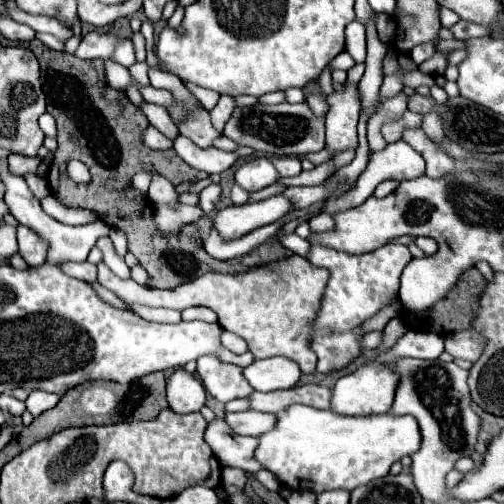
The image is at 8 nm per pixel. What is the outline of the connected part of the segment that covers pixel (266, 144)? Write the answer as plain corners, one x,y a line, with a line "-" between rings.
279,103
279,105
253,105
237,107
227,121
223,135
239,145
247,145
259,153
291,157
299,153
315,153
323,149
323,119
315,119
307,103

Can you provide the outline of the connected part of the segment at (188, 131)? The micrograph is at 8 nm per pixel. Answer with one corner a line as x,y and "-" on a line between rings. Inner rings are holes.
201,109
199,113
191,115
185,123
177,125
179,127
179,133
189,137
197,147
201,149
209,149
213,145
213,141
217,137
221,137
219,131
215,131
215,127
211,125
209,121
209,113
205,109

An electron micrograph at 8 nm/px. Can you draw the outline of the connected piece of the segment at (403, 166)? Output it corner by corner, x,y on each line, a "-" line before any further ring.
395,141
391,145
387,145
383,151
375,151
371,153
369,157
369,163
367,163
367,169
359,175
357,179
357,187
353,191
349,191
347,195
335,199
335,201
327,201
323,211
325,213
335,213
335,211
341,211
341,209
347,209
347,207
353,207
353,205
361,205
367,197
373,195
375,187
385,181
385,179
393,179
393,181
407,181
407,179
417,179
425,175
425,163
423,163
423,157
405,141

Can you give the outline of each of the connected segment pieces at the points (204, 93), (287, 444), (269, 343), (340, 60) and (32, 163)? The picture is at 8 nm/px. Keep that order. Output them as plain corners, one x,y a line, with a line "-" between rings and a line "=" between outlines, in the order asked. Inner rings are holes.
187,83
187,87
189,87
189,91
201,101
201,105
209,111
209,109
213,109
215,105
217,105
217,101
219,101
219,93
215,93
215,91
209,91
209,89
201,89
201,87
195,87
195,85
191,85
191,83
=
291,405
277,415
277,423
271,431
257,437
259,445
255,449
255,459
263,469
271,471
279,483
291,491
311,491
315,495
333,489
353,491
373,479
381,479
389,473
389,467
403,455
411,455
419,449
421,435
415,419
411,415
393,417
389,413
369,415
369,417
343,417
331,411
321,411
307,405
=
291,255
271,267
255,267
239,275
207,273
177,289
147,289
129,279
121,281
119,297
131,303
177,311
187,307
211,307
217,313
219,325
225,331
243,337
255,359
283,355
293,359
301,367
301,373
315,373
317,357
309,339
313,335
313,321
319,313
327,281
327,269
311,265
305,257
=
343,51
339,57
335,57
331,63
331,69
343,69
343,71
349,71
353,65
355,65
355,61
353,61
353,57
347,53
347,51
=
11,153
11,155
7,157
7,161
9,161
9,169
11,169
13,173
23,175
23,173
27,173
27,171
37,173
37,165
39,165
41,159
39,159
39,157
31,159
31,157
23,157
23,155
15,155
15,153

